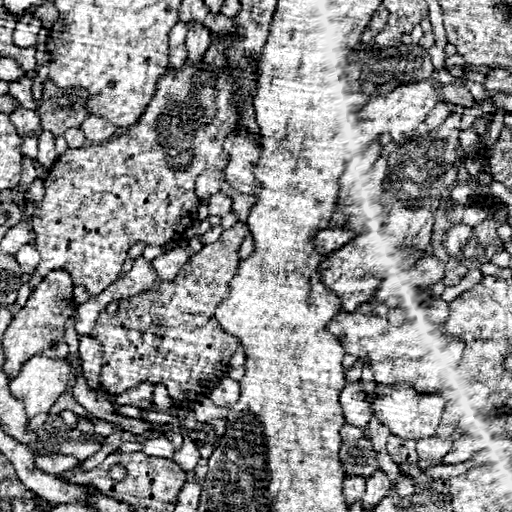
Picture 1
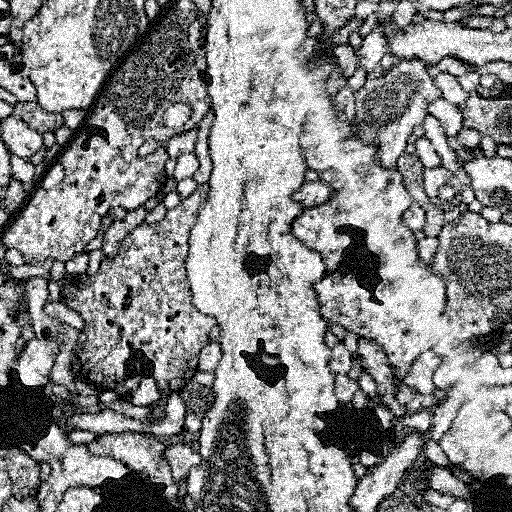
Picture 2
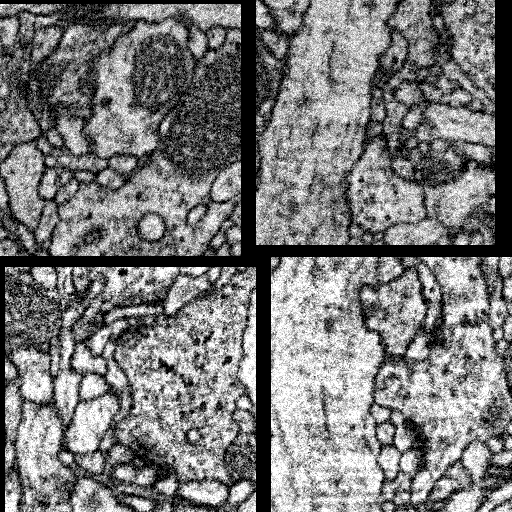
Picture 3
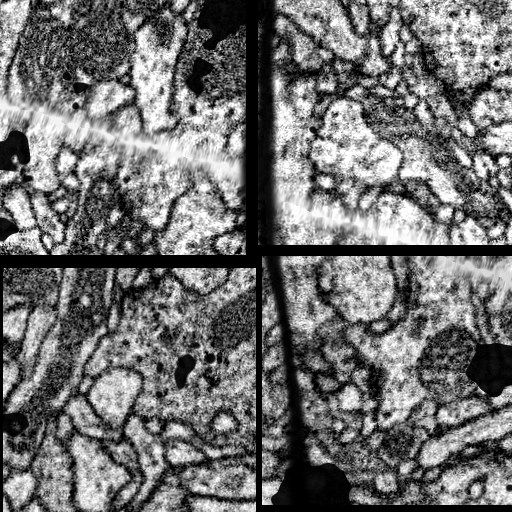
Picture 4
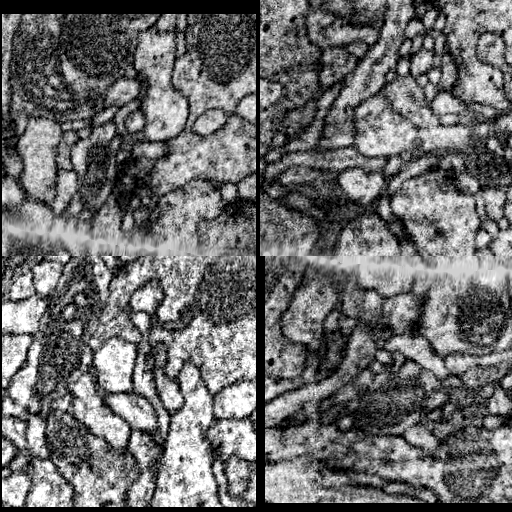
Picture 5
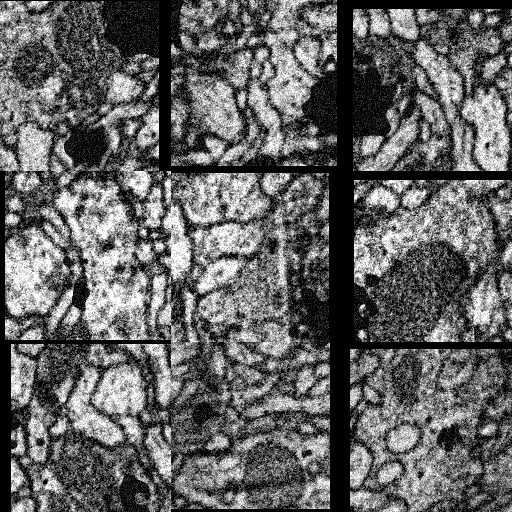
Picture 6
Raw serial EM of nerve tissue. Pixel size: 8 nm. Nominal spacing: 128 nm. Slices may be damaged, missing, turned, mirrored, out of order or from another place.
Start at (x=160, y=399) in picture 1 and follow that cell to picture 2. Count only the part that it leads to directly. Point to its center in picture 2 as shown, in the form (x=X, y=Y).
(x=149, y=394)

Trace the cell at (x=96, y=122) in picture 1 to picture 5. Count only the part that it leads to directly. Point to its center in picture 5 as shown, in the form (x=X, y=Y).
(x=136, y=122)

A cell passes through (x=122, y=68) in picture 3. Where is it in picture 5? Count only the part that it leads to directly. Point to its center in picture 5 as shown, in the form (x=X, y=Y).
(x=166, y=110)

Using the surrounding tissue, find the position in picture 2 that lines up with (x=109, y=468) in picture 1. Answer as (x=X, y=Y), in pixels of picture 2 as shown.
(x=100, y=444)

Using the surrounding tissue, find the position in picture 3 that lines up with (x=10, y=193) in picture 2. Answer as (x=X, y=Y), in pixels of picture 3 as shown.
(x=32, y=222)

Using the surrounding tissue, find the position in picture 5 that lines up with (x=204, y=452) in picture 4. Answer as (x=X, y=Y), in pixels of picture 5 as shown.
(x=200, y=417)

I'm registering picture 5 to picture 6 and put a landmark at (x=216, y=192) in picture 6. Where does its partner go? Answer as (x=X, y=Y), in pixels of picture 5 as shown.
(x=241, y=346)

